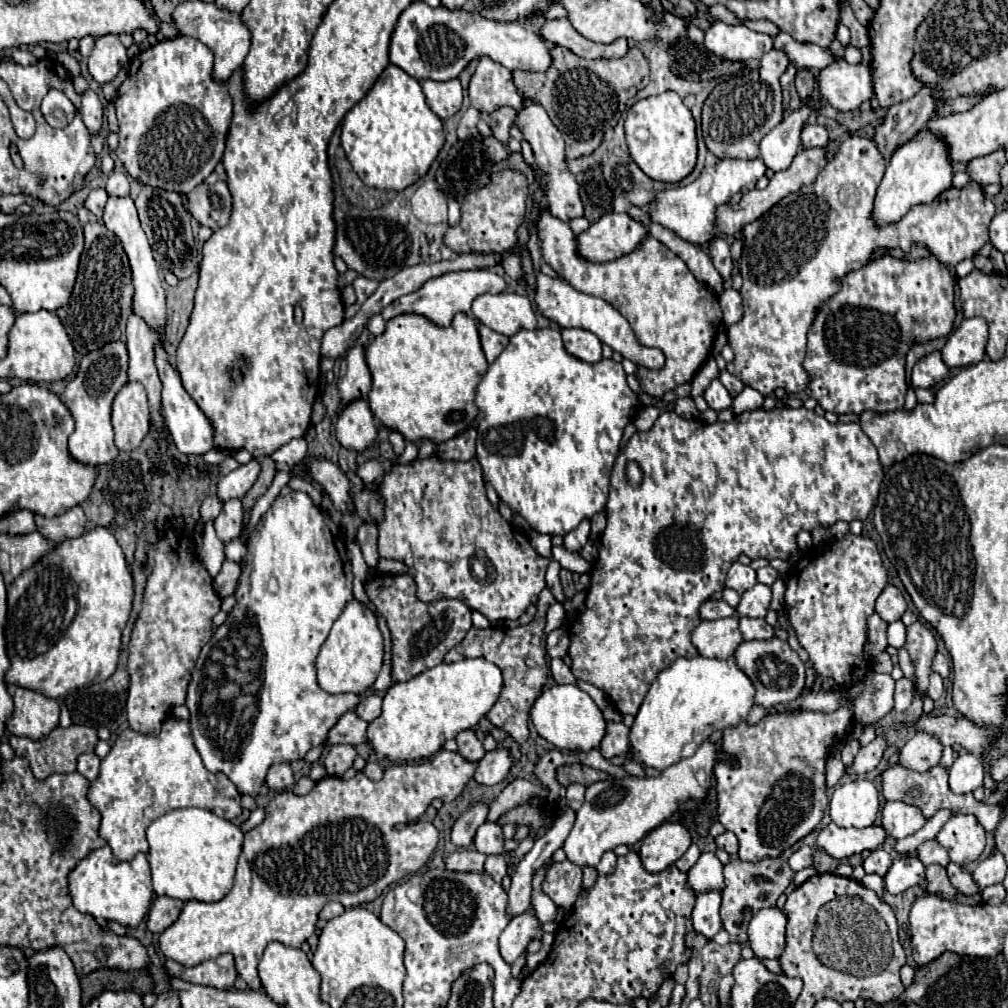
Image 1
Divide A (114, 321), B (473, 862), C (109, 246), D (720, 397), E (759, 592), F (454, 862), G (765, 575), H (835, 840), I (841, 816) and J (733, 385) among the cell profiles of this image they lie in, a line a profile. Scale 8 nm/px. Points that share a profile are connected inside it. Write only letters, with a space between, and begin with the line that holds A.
A C
B F
D
E
G
H
I
J

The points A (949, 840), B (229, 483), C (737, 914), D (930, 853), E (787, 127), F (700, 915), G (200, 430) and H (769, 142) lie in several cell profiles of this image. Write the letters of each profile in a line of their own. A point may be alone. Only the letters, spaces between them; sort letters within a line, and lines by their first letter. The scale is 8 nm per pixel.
A
B
C
D
E H
F
G

